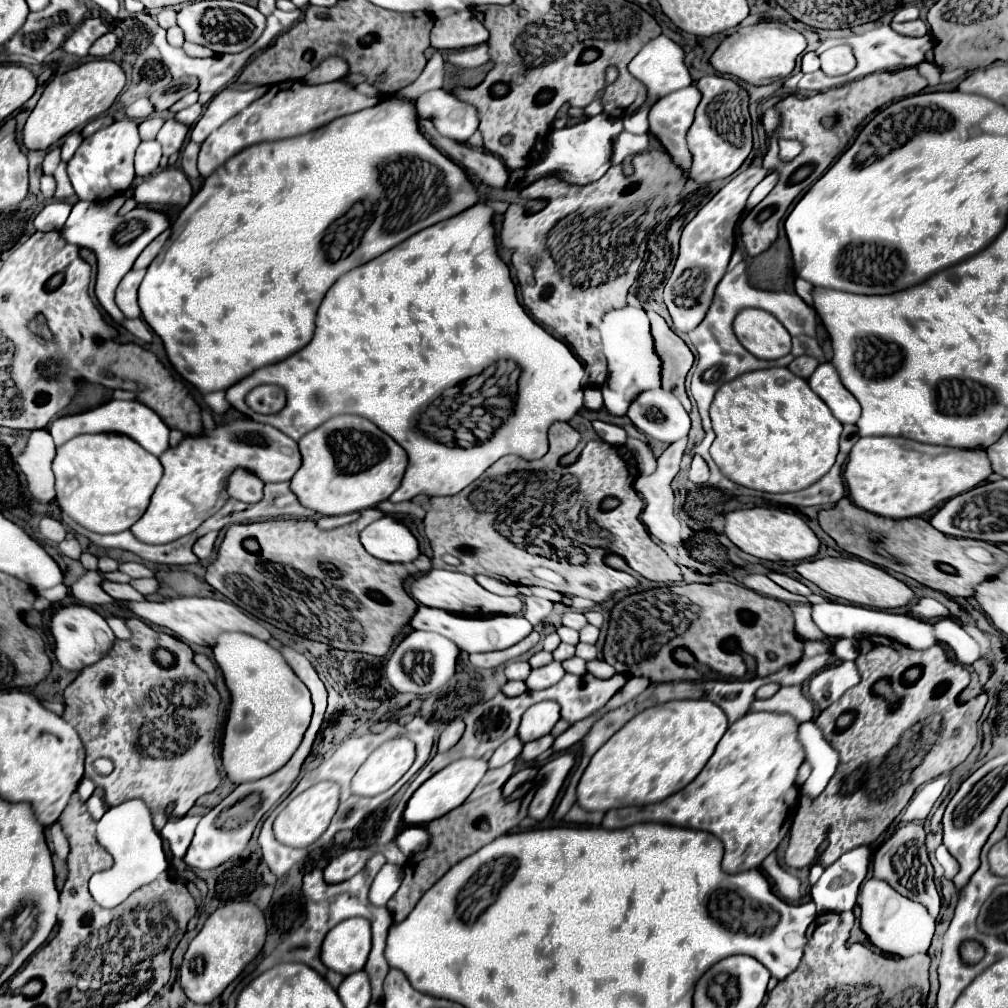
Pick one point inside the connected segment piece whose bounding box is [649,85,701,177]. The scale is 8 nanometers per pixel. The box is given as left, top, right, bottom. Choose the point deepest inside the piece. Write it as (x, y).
(669, 119)

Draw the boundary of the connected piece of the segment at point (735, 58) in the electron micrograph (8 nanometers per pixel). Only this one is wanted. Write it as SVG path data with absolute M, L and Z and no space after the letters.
M761 21L751 27L741 27L733 35L721 41L721 45L711 55L709 63L721 73L721 75L733 75L749 85L767 85L775 79L789 77L795 69L797 55L803 53L807 47L807 41L801 33L787 27L779 21Z

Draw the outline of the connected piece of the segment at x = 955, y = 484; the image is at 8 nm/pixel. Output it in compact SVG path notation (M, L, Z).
M861 437L849 455L849 463L845 467L845 481L849 487L849 497L861 509L877 513L889 519L905 519L919 517L933 509L935 505L953 499L979 483L983 483L991 475L991 463L983 449L955 449L955 447L937 447L925 445L919 441L911 441L905 437Z

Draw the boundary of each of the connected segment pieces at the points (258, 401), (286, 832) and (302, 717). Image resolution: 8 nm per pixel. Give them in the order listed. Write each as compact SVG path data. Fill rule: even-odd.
M259 385L253 391L249 391L249 397L245 397L245 403L257 413L273 415L285 407L285 391L275 385ZM277 393L279 393L279 399L277 399Z
M321 781L313 787L309 787L307 791L303 791L301 795L297 795L275 819L273 823L273 833L275 839L283 845L289 847L309 847L313 841L317 841L325 829L329 827L333 815L339 809L339 787L333 781Z
M223 633L213 647L213 655L231 691L229 719L221 749L223 769L235 785L263 779L281 769L297 751L313 715L309 689L293 675L283 655L257 637Z

